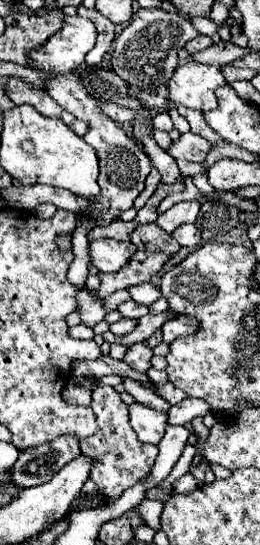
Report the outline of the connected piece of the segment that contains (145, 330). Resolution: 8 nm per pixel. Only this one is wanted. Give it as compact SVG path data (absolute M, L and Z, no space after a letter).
M148 313L148 315L144 315L144 319L138 321L138 327L130 333L130 337L114 337L110 331L106 331L102 337L104 337L104 341L108 341L108 343L126 343L126 345L134 345L134 343L138 343L138 341L148 339L158 327L162 327L162 323L164 323L166 319L168 319L166 313L160 313L160 315Z

